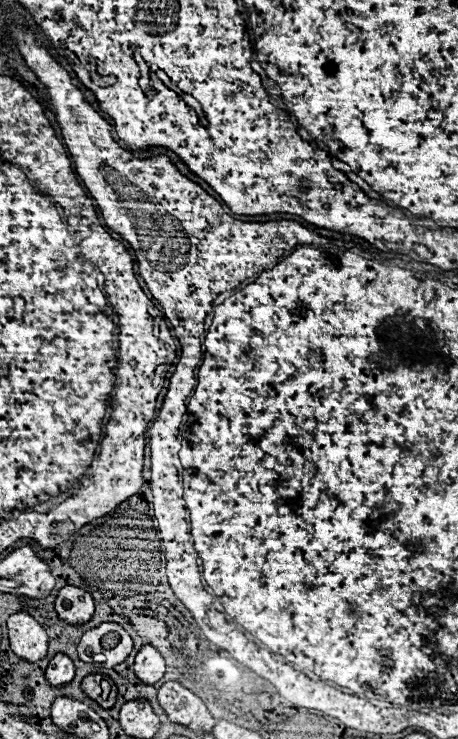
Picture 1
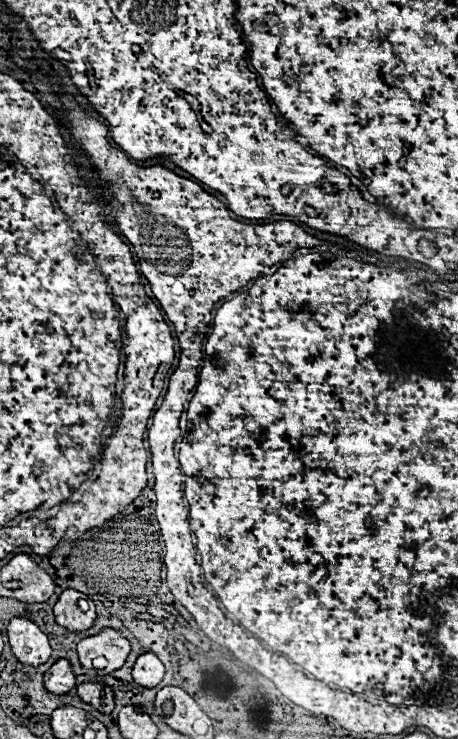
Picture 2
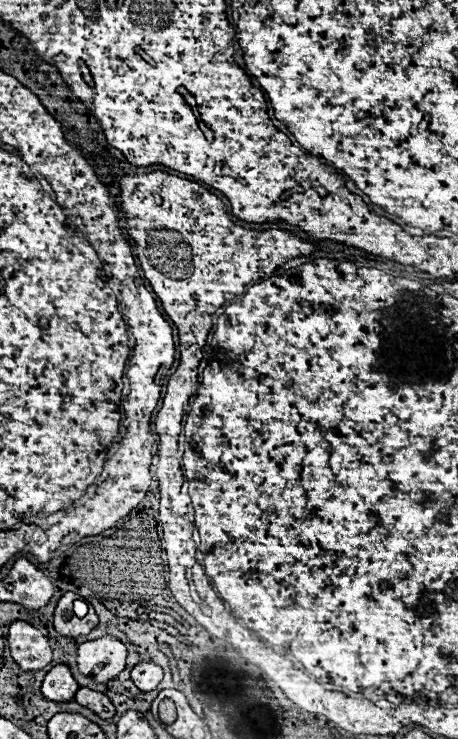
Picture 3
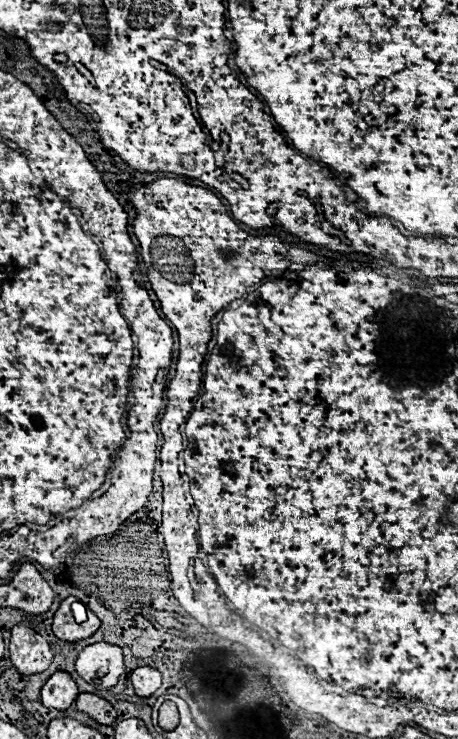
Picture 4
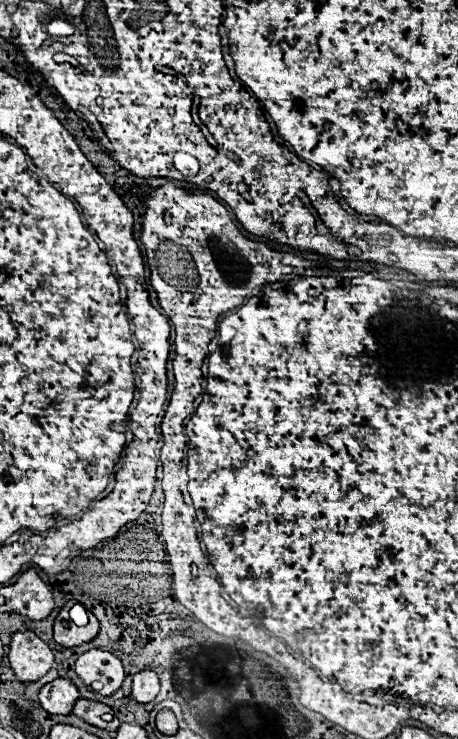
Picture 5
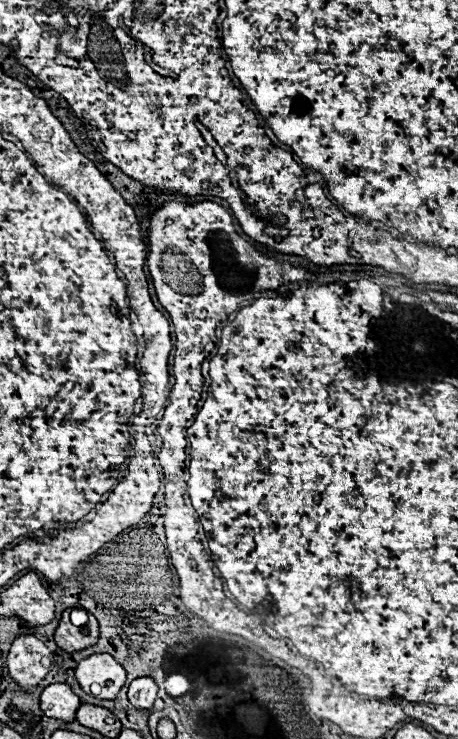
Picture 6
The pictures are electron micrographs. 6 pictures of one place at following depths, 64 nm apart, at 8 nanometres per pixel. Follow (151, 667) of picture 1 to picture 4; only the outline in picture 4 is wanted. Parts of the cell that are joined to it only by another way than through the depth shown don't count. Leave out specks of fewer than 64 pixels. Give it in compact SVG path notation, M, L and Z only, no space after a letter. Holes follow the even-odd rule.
M150 666L136 668L130 674L130 680L132 680L132 686L140 698L150 698L160 688L160 672Z

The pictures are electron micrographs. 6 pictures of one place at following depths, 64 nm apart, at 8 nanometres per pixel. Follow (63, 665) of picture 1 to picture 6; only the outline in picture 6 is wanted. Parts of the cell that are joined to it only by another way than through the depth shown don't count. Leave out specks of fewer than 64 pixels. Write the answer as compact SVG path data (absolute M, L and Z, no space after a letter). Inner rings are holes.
M50 684L40 696L40 710L48 718L56 718L60 722L74 722L78 706L80 700L68 684Z

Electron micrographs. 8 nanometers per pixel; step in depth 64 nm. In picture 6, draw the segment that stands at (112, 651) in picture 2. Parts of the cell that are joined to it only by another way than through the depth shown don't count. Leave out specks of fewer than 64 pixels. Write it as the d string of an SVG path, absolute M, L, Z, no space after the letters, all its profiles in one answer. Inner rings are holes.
M94 654L84 658L76 668L76 682L80 688L90 694L92 684L100 684L98 698L102 700L114 700L120 688L126 682L124 668L108 654Z

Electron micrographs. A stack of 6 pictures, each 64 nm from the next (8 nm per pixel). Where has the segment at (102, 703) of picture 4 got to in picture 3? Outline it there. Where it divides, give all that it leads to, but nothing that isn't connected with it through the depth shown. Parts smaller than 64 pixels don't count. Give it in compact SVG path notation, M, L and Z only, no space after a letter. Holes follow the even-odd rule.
M80 688L76 692L76 698L74 698L78 704L86 706L88 710L92 710L94 714L98 714L100 718L108 720L108 718L114 718L116 714L116 708L114 704L108 700L106 694L102 692L96 692L96 690L90 690L90 688Z

